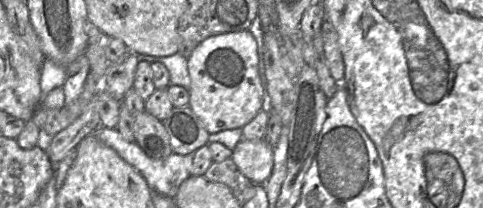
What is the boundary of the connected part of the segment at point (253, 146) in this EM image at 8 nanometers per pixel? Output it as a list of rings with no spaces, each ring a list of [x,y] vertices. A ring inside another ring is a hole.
[[[242,138],[232,150],[231,159],[251,182],[264,185],[273,170],[274,147],[264,139]]]

